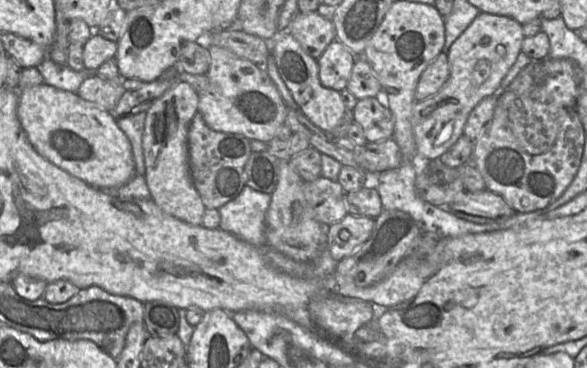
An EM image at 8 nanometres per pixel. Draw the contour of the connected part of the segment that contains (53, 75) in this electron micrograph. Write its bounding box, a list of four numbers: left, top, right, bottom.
[36,56,93,93]

